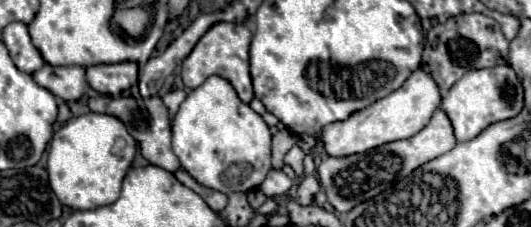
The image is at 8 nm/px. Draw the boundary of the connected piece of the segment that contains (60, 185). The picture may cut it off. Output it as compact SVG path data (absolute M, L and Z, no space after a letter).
M82 114L66 122L52 138L48 152L48 180L50 188L56 192L58 200L72 210L90 210L104 204L112 204L120 196L120 184L134 160L136 140L126 132L124 124L108 114Z

